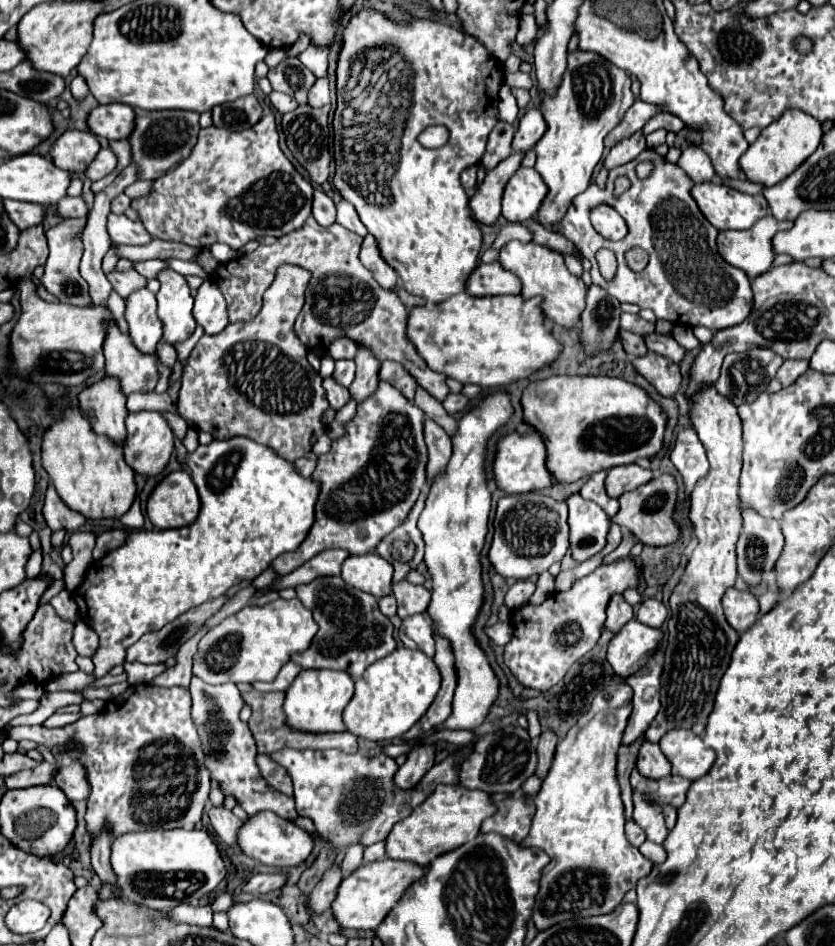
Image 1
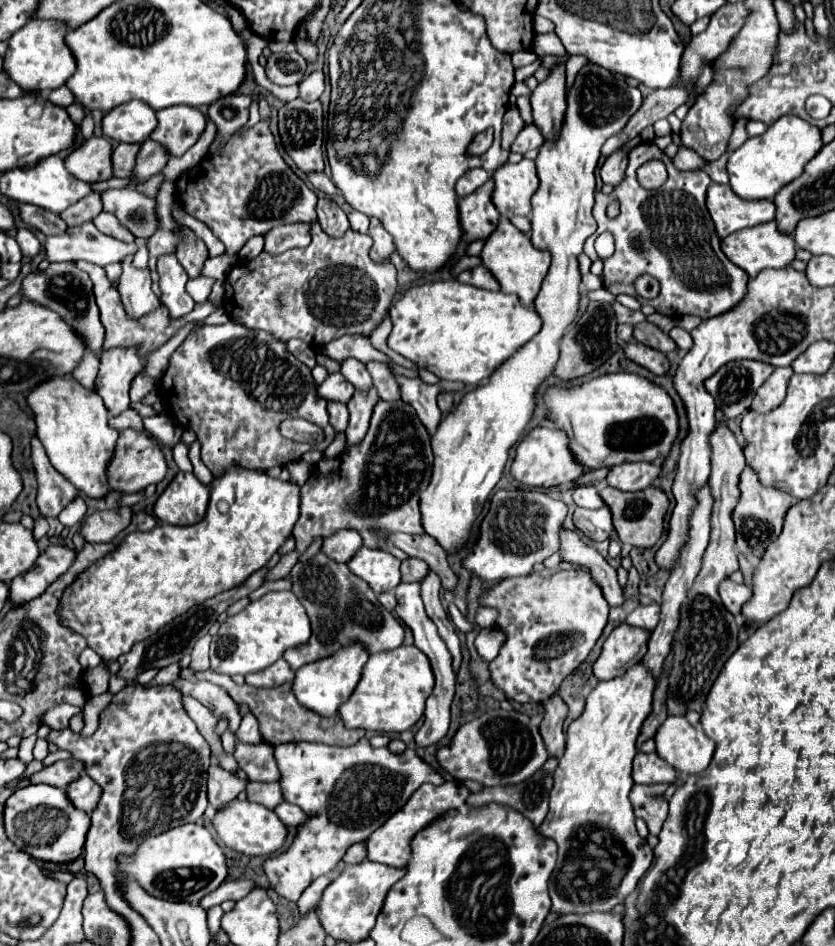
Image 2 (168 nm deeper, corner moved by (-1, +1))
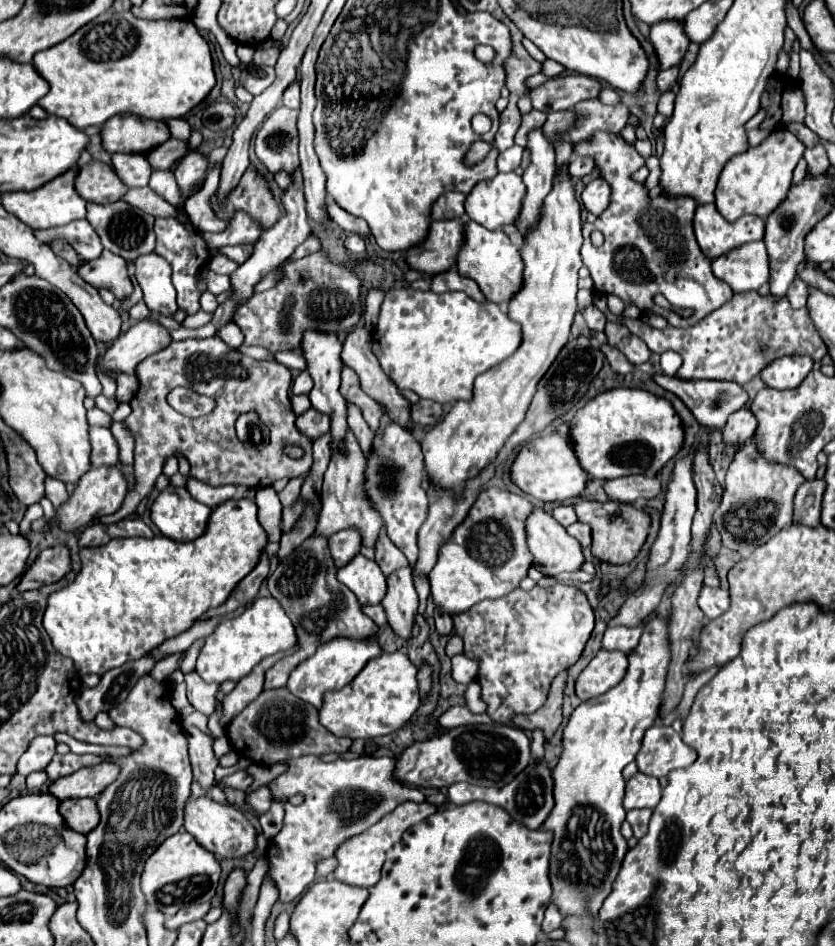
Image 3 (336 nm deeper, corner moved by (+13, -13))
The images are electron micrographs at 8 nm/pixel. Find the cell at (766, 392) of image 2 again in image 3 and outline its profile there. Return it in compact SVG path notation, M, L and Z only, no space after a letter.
M741 408L737 412L733 412L727 420L727 424L723 426L721 434L723 434L723 444L737 448L741 444L745 444L749 440L749 436L753 436L753 432L757 430L757 418L751 414L751 410Z

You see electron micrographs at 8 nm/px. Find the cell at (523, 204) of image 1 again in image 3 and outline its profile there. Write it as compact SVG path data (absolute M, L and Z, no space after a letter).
M515 172L497 174L491 180L481 180L465 198L465 212L477 224L499 230L503 224L513 224L521 212L525 184Z

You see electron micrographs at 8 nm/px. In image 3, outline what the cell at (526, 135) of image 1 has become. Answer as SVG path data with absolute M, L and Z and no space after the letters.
M511 146L509 150L501 152L497 158L497 170L499 172L513 172L521 164L521 154L523 154L521 146Z

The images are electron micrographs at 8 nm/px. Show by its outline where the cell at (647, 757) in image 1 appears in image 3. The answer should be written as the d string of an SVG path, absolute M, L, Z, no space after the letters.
M637 772L629 782L627 782L627 792L623 800L625 810L635 810L635 808L655 808L661 798L661 786L657 778L645 776Z

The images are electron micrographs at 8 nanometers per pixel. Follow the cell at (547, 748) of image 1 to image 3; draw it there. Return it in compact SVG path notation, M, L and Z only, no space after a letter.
M567 670L557 674L557 678L551 684L551 692L547 702L535 710L533 714L519 714L513 718L513 724L517 728L543 728L545 740L549 740L555 730L559 728L563 716L561 716L561 704L563 704L563 690L567 686Z

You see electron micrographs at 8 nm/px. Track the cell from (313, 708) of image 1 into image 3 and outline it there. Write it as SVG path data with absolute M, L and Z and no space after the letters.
M333 638L329 642L323 642L323 646L319 646L319 650L309 656L309 660L301 662L293 672L291 678L287 682L287 688L301 700L321 708L321 700L323 694L329 690L339 690L345 684L349 684L359 672L361 668L375 656L381 654L381 646L375 638L365 638L365 640L353 640L353 638Z

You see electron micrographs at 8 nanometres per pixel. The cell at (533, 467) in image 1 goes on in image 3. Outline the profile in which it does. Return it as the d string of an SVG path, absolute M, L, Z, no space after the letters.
M559 434L541 436L525 444L511 466L511 478L523 492L535 496L541 502L563 502L567 498L575 498L585 490L587 482L591 480L577 462L571 440Z

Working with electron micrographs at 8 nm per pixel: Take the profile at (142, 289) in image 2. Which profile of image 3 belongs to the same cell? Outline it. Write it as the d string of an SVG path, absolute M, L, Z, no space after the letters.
M103 250L99 258L85 262L77 272L81 278L85 278L85 282L95 282L97 286L111 290L117 300L133 292L133 284L127 274L127 262L109 250Z

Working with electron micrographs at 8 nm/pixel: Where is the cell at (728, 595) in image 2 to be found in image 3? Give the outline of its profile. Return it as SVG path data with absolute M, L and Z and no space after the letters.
M703 586L699 592L699 608L709 620L721 616L729 608L729 592L723 588Z

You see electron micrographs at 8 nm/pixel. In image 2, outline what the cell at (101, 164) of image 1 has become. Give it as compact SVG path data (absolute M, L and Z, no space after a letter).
M119 144L113 150L113 176L115 178L127 178L131 176L135 156L139 152L139 144Z

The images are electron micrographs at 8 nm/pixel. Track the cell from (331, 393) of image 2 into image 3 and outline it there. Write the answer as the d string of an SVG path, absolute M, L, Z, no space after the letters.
M309 408L305 414L301 414L301 416L297 418L295 426L297 426L297 430L299 430L303 436L307 436L309 440L315 442L317 438L321 438L323 434L329 432L329 416L321 414L321 412L313 410L313 408Z

